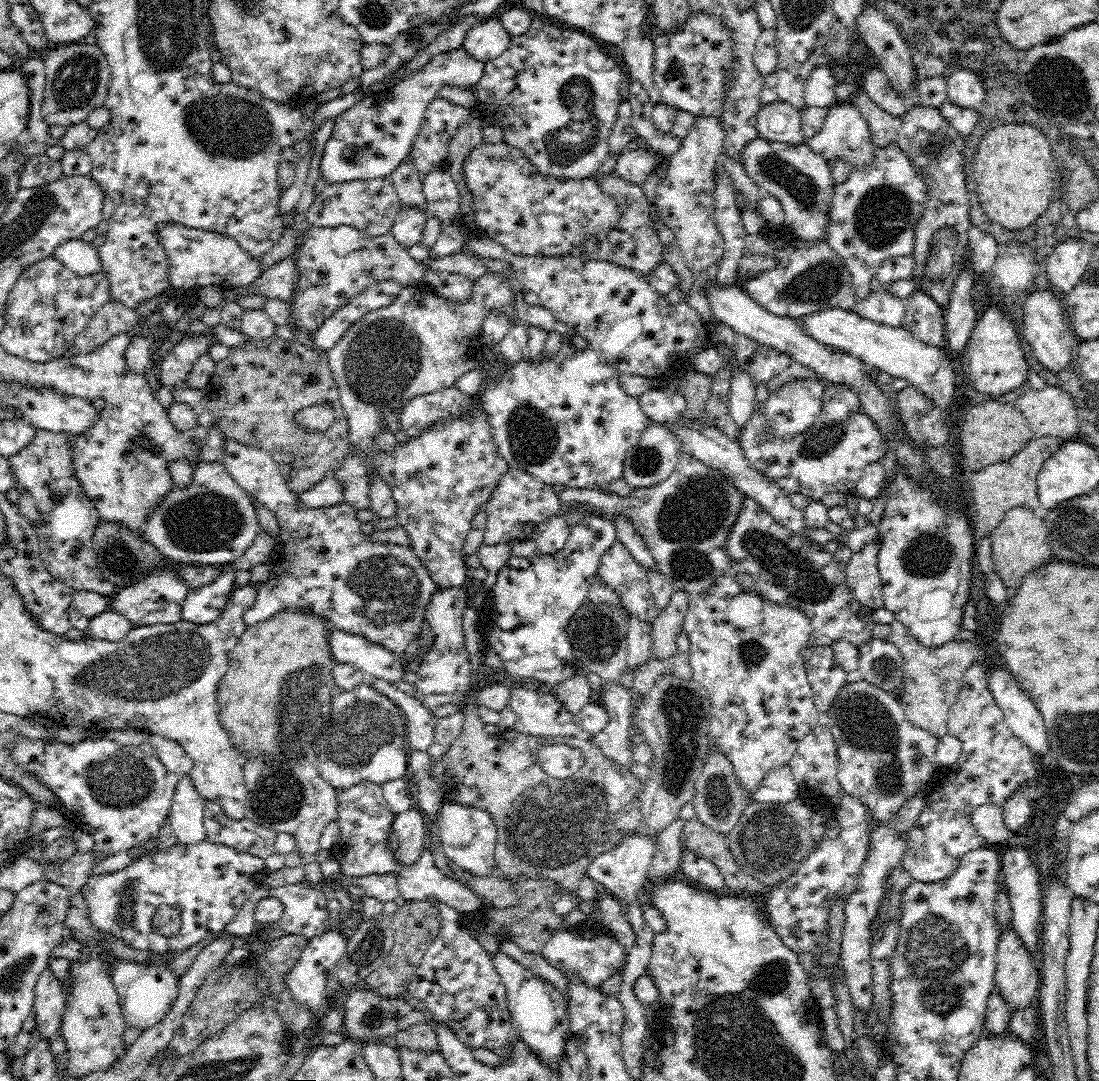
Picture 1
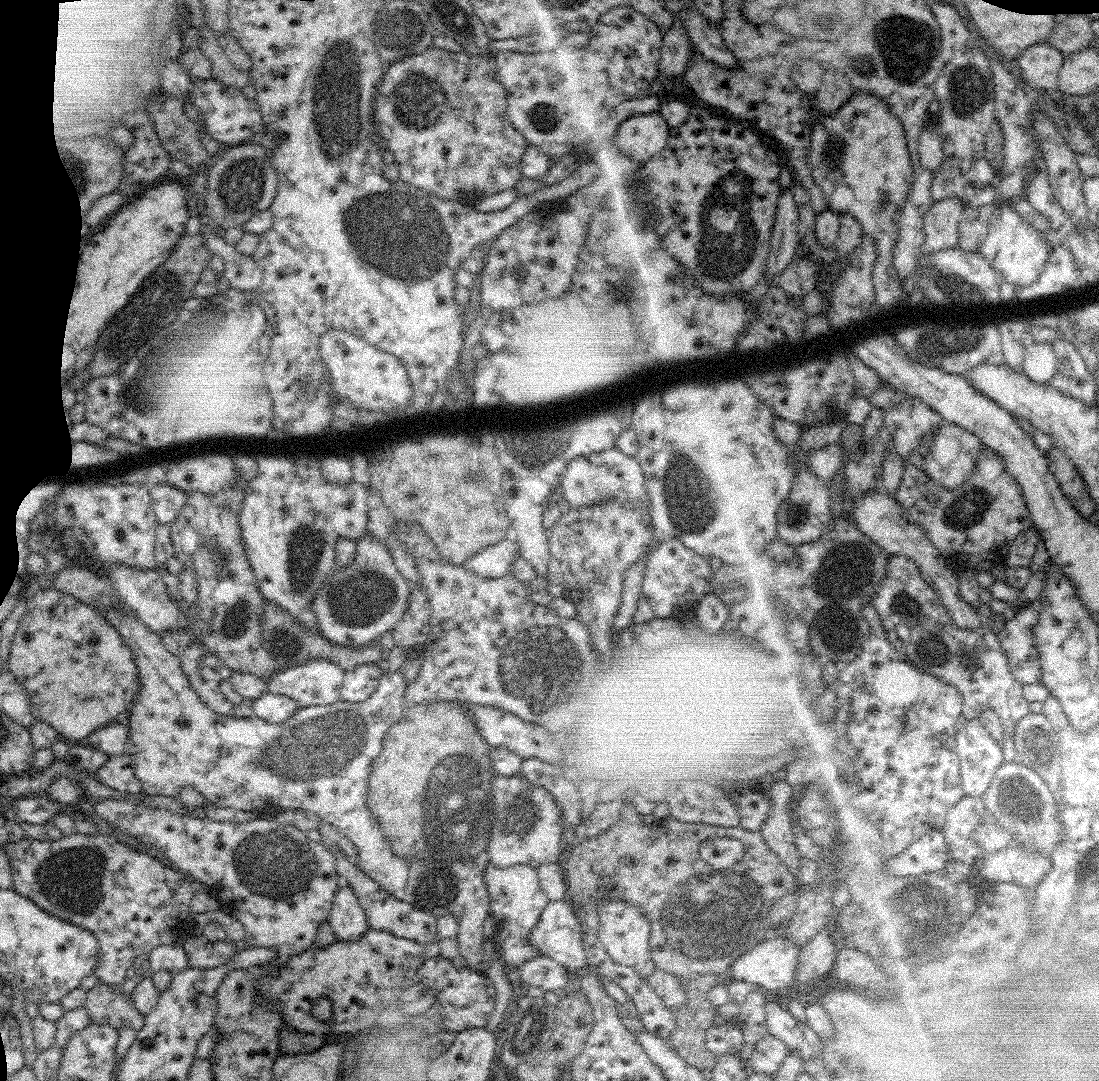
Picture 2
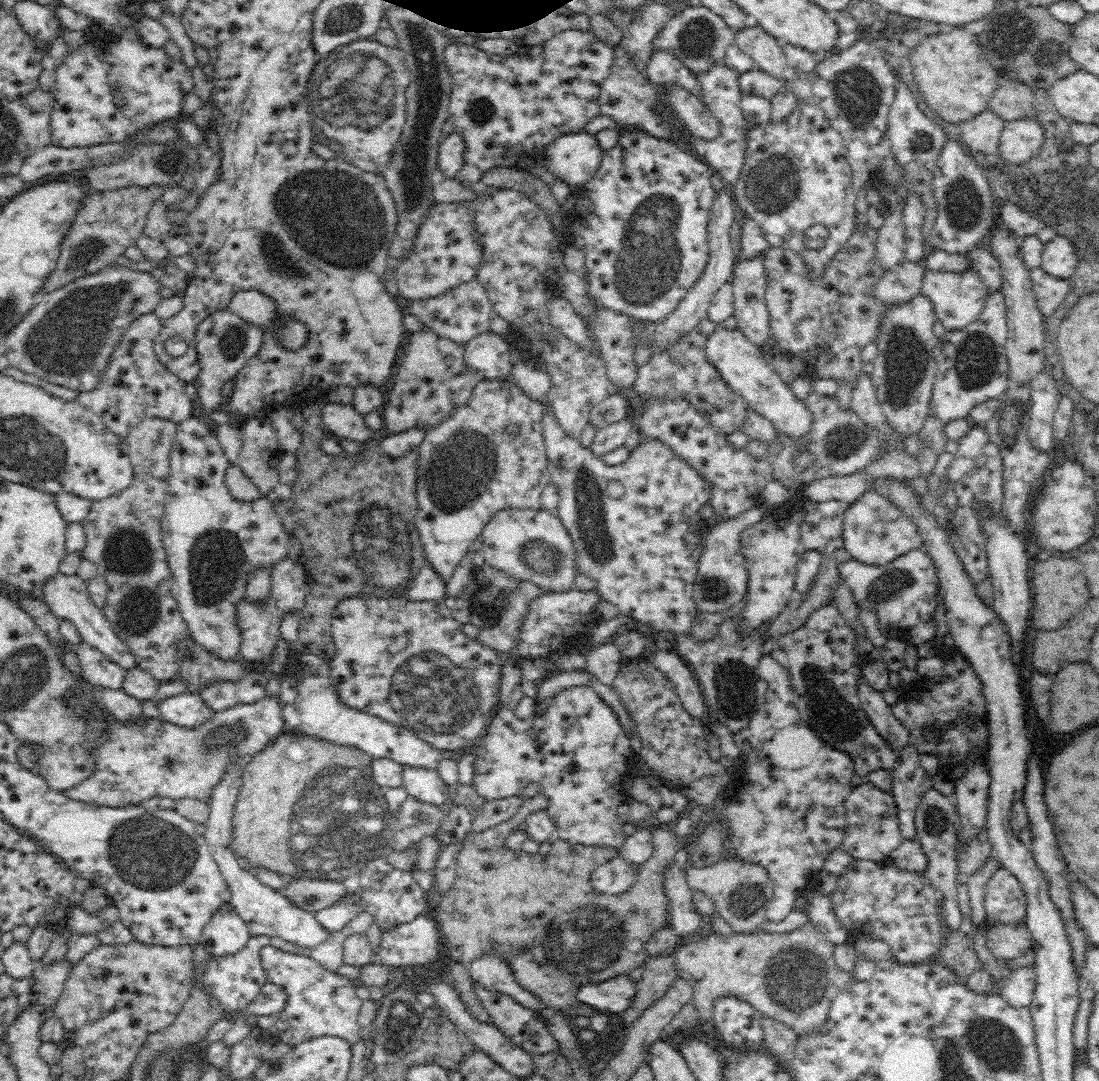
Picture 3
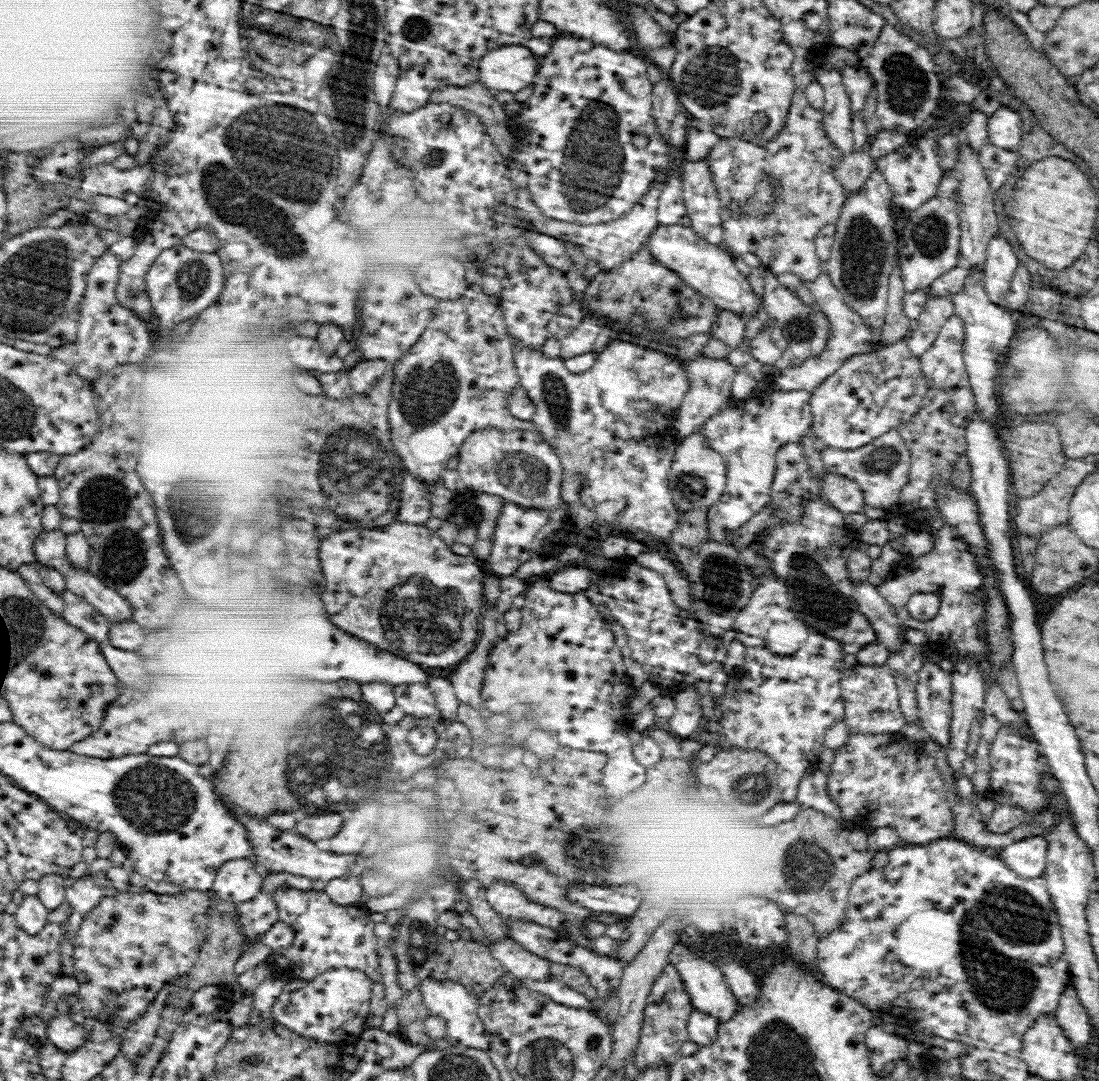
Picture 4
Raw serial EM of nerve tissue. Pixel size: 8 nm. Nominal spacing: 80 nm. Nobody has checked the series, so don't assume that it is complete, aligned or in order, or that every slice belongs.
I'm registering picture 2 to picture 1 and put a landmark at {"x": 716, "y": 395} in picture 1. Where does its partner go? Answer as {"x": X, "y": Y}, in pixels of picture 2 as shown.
{"x": 868, "y": 450}

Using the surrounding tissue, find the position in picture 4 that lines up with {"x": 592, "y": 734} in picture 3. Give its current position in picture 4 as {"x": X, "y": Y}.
{"x": 584, "y": 643}

